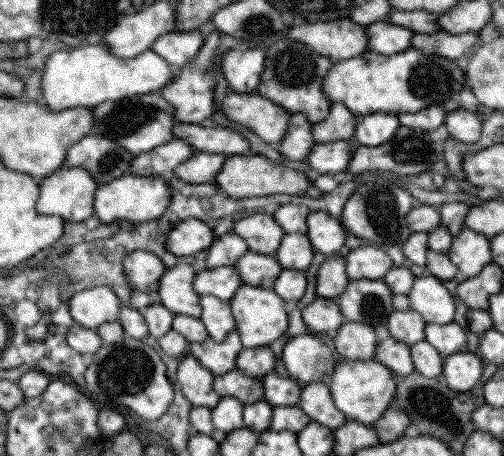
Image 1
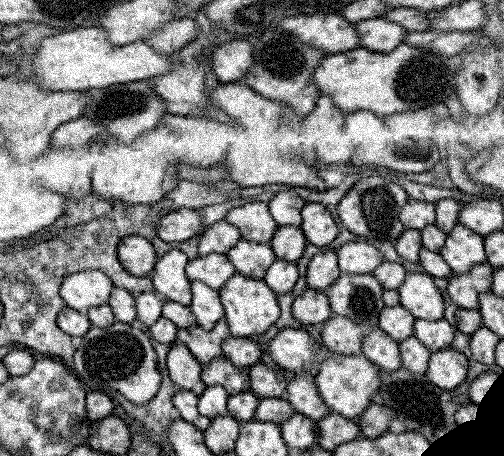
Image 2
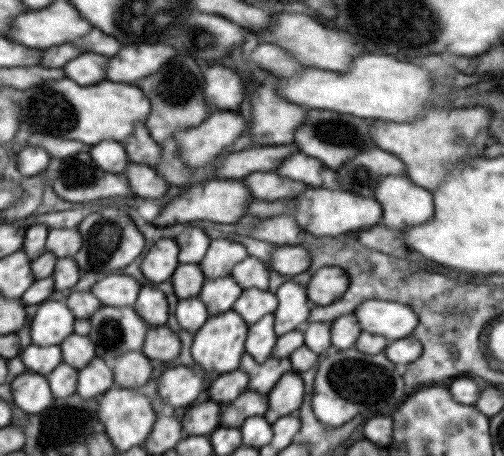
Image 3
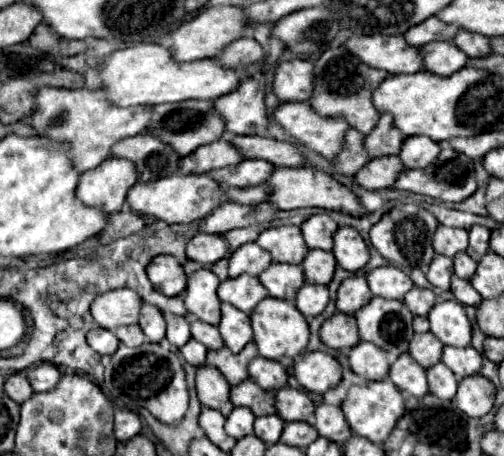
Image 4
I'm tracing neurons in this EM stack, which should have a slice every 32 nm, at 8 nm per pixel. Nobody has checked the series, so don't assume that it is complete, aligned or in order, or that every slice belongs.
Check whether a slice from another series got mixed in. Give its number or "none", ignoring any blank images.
none

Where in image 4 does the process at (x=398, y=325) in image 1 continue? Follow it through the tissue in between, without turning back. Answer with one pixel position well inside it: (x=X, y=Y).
(x=426, y=349)

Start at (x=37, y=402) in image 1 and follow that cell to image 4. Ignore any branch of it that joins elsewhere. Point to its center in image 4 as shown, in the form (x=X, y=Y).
(x=69, y=430)

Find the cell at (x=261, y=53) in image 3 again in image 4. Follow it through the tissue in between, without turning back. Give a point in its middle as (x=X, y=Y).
(x=239, y=55)

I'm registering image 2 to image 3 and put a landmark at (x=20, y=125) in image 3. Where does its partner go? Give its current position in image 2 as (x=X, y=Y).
(x=458, y=96)

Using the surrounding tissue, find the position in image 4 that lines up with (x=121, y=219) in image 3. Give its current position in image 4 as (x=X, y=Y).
(x=397, y=213)

